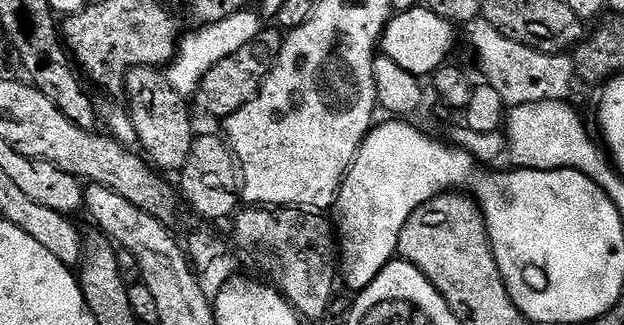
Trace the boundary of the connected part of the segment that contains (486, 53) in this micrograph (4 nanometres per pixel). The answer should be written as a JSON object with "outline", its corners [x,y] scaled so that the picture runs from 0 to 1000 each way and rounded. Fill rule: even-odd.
{"outline":[[[764,58],[745,77],[752,126],[764,169],[782,265],[798,277],[813,329],[849,320],[851,311],[909,311],[923,252],[923,206],[917,166],[869,169],[829,126],[808,114],[779,58]]]}

